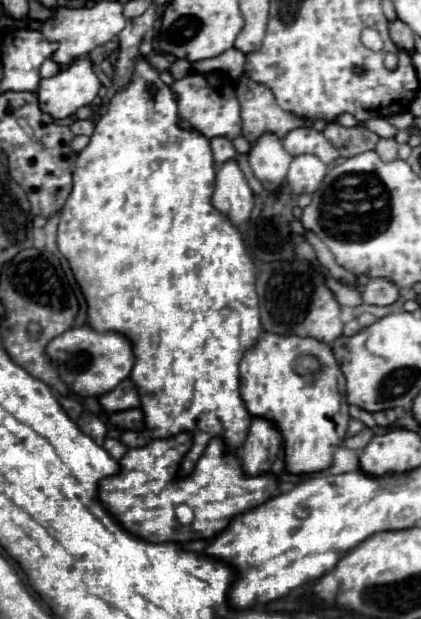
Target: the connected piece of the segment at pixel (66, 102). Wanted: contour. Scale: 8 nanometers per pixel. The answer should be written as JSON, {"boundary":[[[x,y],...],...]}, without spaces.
{"boundary":[[[88,57],[74,61],[66,71],[50,79],[42,79],[36,91],[40,107],[54,119],[74,115],[80,107],[90,105],[98,95],[102,83]]]}

